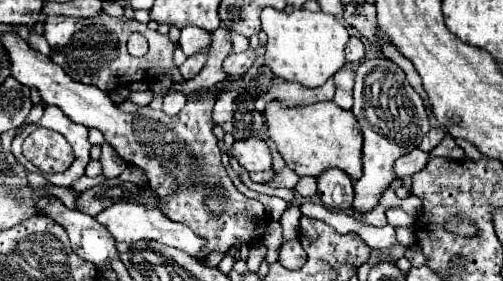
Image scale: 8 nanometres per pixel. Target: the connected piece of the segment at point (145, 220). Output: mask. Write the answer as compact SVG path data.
M118 203L118 205L112 205L112 207L104 209L102 213L98 213L96 221L102 223L102 225L112 233L112 237L114 237L116 241L124 241L124 243L132 245L132 243L136 243L136 241L140 241L140 239L154 239L154 241L158 241L158 243L164 243L164 245L182 249L182 251L186 251L188 255L196 257L196 259L202 261L202 263L206 261L206 255L202 255L202 253L204 253L204 247L206 247L206 241L204 241L202 237L198 239L198 235L196 235L190 227L186 227L186 225L182 225L182 223L170 221L170 219L168 219L162 211L158 211L158 209L146 209L146 207L134 205L134 203Z

